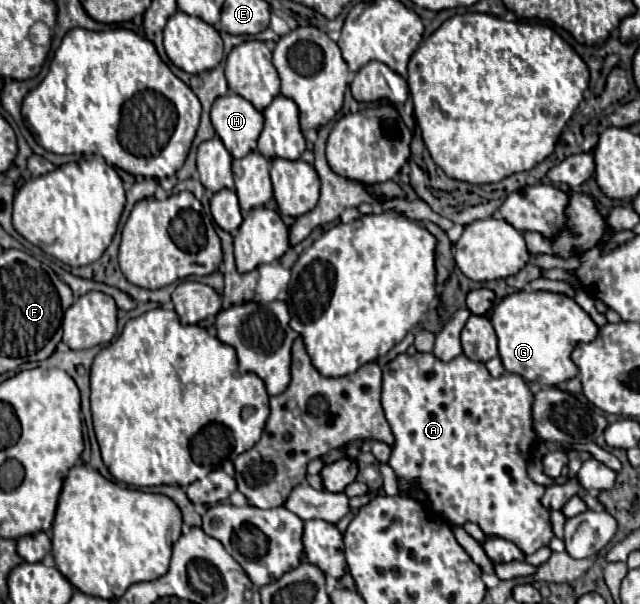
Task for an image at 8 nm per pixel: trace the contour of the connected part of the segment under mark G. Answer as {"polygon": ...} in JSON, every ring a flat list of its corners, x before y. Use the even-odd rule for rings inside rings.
{"polygon":[[515,291,507,295,493,311,491,323,499,339,499,357,509,373,541,385,559,385,579,375,571,353,581,341,597,337,597,325,567,295,551,291]]}

